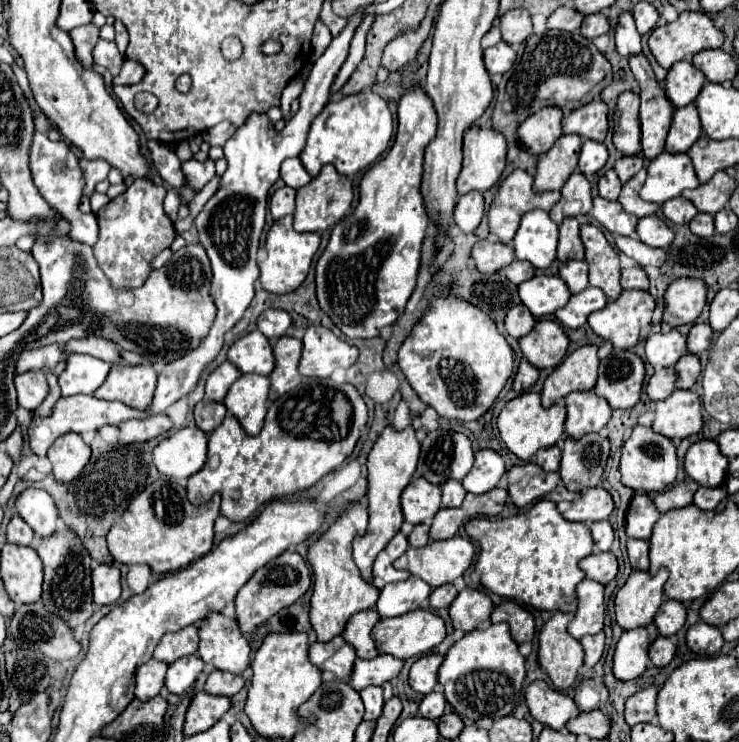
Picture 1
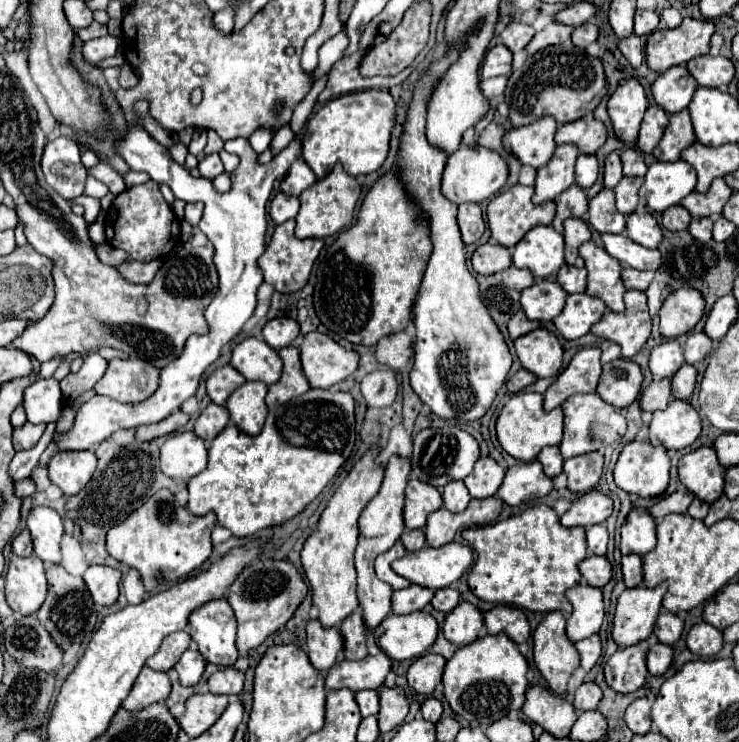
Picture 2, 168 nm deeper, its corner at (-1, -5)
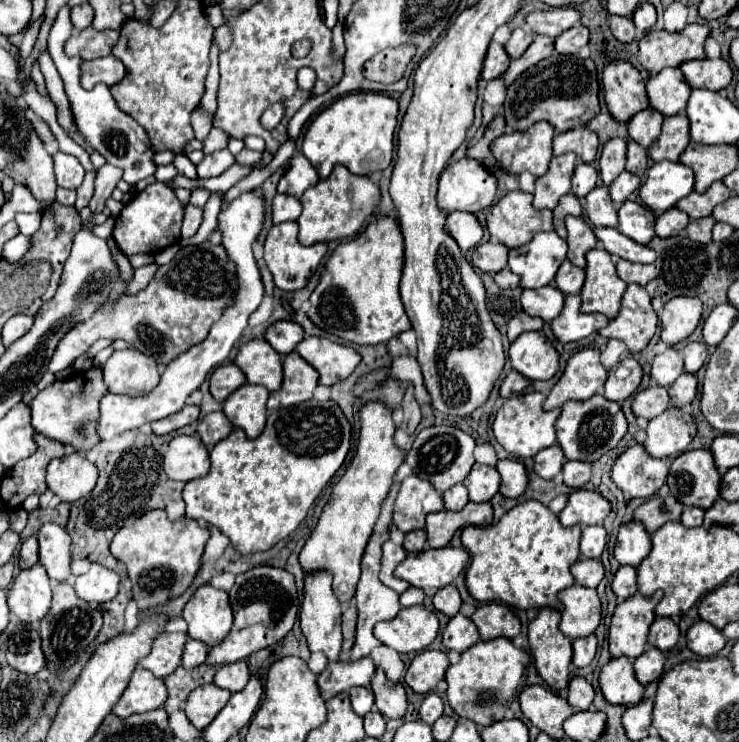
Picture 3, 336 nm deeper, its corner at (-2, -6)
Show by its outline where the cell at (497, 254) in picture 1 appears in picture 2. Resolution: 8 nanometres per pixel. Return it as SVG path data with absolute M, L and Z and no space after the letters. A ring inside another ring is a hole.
M484 243L472 255L472 267L478 275L494 275L512 265L510 249L498 243Z

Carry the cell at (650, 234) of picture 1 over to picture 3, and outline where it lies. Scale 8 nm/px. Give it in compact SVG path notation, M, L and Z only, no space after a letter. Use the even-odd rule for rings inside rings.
M625 200L619 208L619 230L639 244L649 244L655 236L653 222L655 214L633 200Z

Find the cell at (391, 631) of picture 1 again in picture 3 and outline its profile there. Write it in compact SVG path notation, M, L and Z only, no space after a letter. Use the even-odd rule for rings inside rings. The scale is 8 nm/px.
M423 604L401 608L401 612L387 622L379 622L373 630L375 638L401 654L425 650L439 632L437 616Z

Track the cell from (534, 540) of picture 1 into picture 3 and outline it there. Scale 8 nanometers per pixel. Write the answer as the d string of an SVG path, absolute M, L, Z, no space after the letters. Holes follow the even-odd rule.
M525 500L517 504L493 526L465 526L461 532L461 544L471 556L469 568L465 570L465 584L469 594L477 602L503 602L511 608L521 608L521 610L543 608L543 606L553 606L555 610L561 610L563 604L559 602L557 594L573 586L575 582L569 568L581 556L579 536L581 536L579 526L569 526L569 528L561 526L559 518L537 500Z

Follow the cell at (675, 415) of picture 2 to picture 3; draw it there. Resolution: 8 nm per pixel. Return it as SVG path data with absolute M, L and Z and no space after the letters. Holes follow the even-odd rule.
M669 406L667 412L649 422L647 440L643 442L643 446L653 458L667 458L681 454L695 438L695 432L697 428L691 414Z

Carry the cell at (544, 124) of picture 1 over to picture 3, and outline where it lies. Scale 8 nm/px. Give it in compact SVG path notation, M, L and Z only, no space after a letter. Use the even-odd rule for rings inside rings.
M539 122L533 124L527 132L509 132L509 134L501 134L491 142L491 152L495 156L495 160L499 162L501 170L505 170L507 174L515 174L519 176L521 172L531 172L535 178L543 176L549 168L551 162L551 142L553 142L555 130L551 128L551 124L547 122Z

